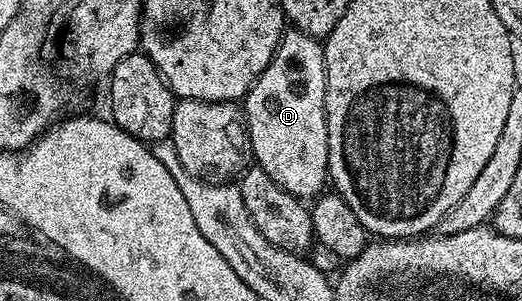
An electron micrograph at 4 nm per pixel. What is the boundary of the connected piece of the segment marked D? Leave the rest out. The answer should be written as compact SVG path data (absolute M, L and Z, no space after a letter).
M286 29L271 64L245 93L243 113L252 161L297 198L316 199L329 182L324 45L302 30Z

